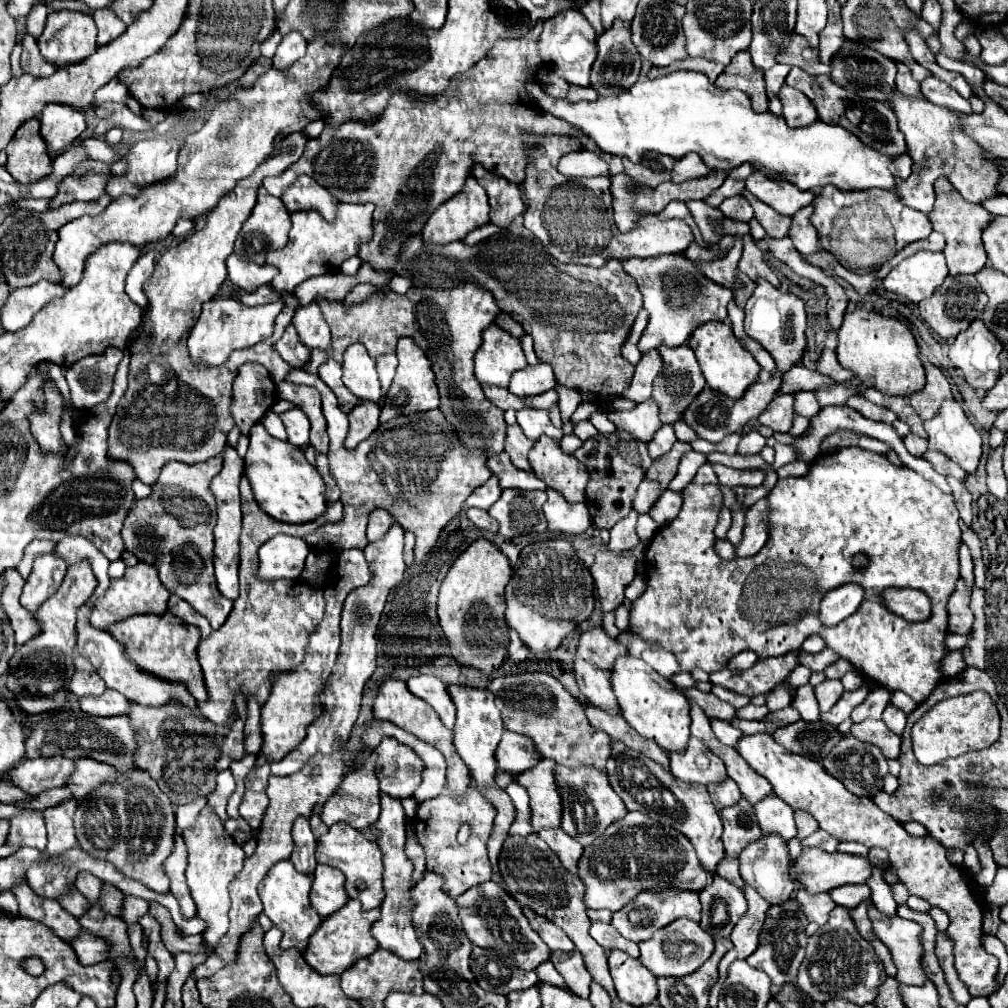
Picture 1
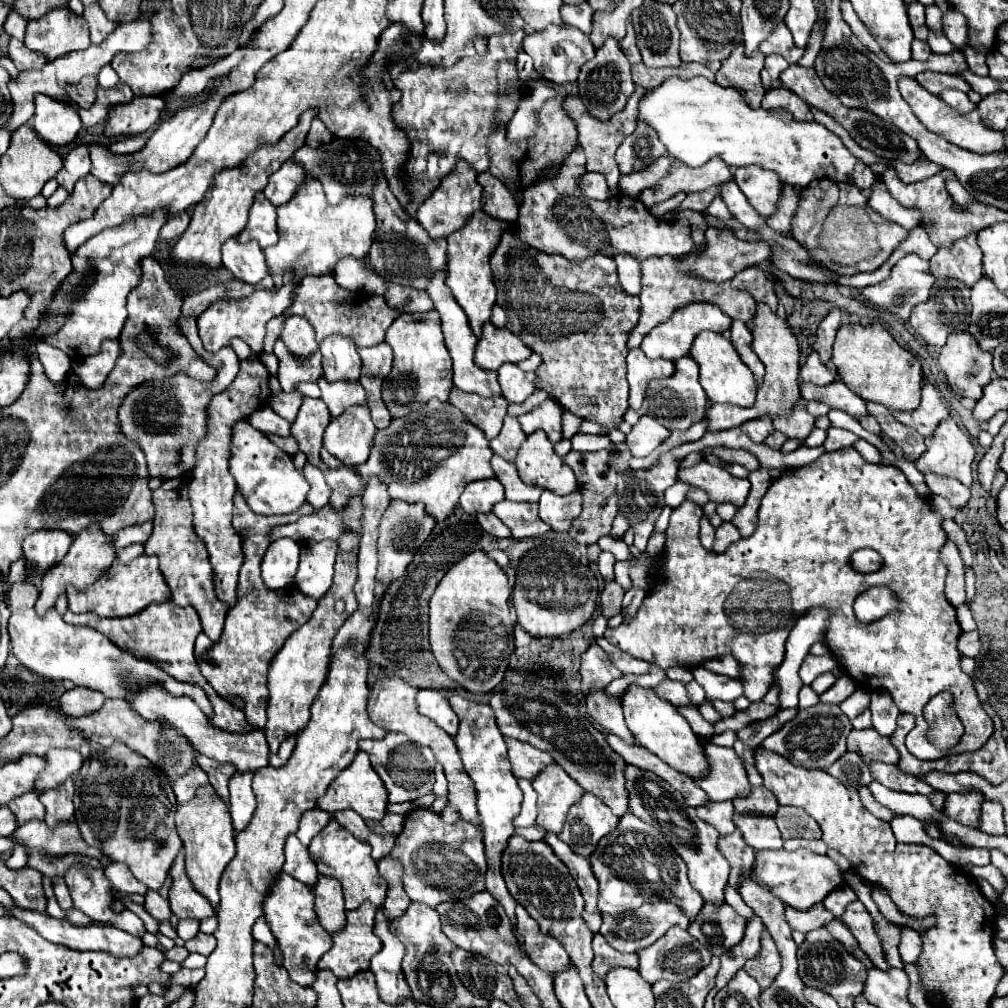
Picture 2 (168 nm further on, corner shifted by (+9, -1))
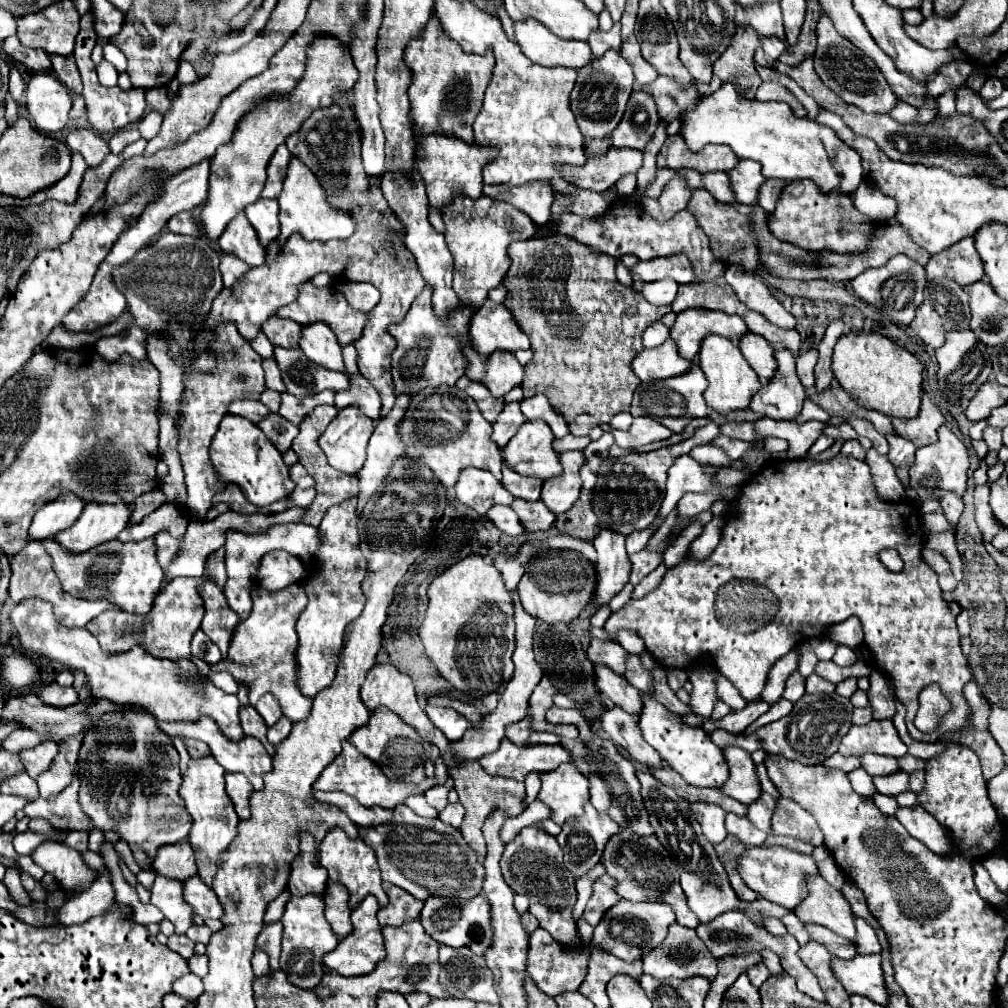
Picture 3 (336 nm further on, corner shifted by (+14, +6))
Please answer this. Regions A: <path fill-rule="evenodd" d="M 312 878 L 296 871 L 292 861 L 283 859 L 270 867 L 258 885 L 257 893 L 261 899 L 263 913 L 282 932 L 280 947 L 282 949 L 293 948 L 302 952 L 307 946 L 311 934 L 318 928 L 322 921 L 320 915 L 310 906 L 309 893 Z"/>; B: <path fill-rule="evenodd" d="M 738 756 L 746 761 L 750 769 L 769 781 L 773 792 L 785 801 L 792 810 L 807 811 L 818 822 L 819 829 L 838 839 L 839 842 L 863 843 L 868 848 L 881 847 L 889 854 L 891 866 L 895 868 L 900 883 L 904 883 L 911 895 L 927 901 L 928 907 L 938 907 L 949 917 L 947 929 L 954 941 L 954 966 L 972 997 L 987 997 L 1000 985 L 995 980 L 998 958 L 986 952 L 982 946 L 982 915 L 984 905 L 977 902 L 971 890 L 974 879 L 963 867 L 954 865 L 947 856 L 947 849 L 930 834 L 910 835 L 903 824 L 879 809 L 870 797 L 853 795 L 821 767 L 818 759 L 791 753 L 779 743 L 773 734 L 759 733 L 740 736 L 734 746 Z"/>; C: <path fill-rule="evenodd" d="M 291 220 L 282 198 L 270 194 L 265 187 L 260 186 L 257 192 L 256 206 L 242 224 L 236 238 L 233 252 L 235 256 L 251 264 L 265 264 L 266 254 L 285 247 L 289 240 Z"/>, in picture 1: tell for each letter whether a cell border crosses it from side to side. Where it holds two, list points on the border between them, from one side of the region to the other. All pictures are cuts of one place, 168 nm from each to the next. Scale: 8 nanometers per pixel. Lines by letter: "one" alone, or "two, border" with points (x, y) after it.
A: one
B: one
C: one

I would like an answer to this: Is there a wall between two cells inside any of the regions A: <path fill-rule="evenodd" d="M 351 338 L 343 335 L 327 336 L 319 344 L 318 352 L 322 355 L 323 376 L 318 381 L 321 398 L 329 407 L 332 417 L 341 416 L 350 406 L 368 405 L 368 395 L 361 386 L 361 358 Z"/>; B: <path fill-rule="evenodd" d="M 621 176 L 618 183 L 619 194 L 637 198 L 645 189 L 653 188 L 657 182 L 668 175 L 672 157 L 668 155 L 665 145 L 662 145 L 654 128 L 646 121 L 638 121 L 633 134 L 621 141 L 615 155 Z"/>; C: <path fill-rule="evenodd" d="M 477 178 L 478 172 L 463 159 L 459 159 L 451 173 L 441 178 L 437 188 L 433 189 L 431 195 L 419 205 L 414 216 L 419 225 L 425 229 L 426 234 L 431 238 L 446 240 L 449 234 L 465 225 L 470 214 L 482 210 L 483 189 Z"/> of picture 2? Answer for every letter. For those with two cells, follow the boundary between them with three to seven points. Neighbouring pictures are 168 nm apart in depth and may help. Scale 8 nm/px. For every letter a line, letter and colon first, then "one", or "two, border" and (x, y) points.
A: two, border (322, 376), (328, 381), (358, 381)
B: two, border (667, 155), (660, 155), (642, 169), (622, 173)
C: one

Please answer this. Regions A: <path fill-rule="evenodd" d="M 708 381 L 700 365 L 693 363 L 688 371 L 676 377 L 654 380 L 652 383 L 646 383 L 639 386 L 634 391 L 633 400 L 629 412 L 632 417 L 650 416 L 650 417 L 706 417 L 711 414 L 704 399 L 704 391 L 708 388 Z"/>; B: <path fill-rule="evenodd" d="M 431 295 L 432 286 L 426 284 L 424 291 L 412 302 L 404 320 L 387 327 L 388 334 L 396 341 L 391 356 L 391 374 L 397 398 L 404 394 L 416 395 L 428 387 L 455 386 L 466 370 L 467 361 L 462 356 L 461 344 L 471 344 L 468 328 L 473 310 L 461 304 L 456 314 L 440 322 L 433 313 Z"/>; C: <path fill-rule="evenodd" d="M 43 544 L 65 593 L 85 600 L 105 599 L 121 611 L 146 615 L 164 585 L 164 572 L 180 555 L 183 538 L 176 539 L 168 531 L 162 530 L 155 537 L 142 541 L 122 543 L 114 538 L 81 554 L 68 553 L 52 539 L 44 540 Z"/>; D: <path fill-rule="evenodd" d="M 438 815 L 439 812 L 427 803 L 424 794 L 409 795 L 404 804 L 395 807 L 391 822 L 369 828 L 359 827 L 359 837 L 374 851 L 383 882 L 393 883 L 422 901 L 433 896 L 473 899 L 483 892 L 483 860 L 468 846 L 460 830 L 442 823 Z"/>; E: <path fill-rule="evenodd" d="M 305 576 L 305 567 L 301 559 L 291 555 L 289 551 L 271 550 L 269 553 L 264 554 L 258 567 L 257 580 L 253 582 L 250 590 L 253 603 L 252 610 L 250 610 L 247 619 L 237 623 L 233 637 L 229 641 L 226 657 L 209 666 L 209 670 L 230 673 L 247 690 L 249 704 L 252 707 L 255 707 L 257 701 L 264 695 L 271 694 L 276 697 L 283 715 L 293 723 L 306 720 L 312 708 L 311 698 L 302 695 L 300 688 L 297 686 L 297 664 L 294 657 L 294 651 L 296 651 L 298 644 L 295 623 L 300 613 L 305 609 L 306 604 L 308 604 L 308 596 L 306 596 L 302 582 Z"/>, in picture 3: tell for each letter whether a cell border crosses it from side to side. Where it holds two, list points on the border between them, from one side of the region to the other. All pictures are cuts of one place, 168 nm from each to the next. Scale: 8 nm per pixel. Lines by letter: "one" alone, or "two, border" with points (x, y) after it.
A: one
B: one
C: two, border (153, 537), (156, 548), (156, 560), (163, 572)
D: two, border (404, 804), (421, 816), (437, 818)
E: two, border (256, 580), (260, 585), (269, 590), (278, 590), (288, 584), (301, 581)

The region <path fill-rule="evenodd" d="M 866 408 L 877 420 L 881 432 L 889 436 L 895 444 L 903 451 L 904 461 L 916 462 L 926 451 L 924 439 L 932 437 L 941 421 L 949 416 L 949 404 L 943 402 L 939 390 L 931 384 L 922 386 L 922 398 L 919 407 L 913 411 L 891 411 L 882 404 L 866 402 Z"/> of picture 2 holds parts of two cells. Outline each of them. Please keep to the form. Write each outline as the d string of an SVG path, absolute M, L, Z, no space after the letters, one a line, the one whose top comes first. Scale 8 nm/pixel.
M931 384L922 386L922 398L919 407L913 411L892 411L893 416L901 425L909 426L924 439L932 437L941 421L949 416L949 404L943 402L939 390Z
M866 402L866 408L877 420L881 432L903 451L904 461L916 462L923 455L926 445L921 434L897 422L892 411L882 404Z

